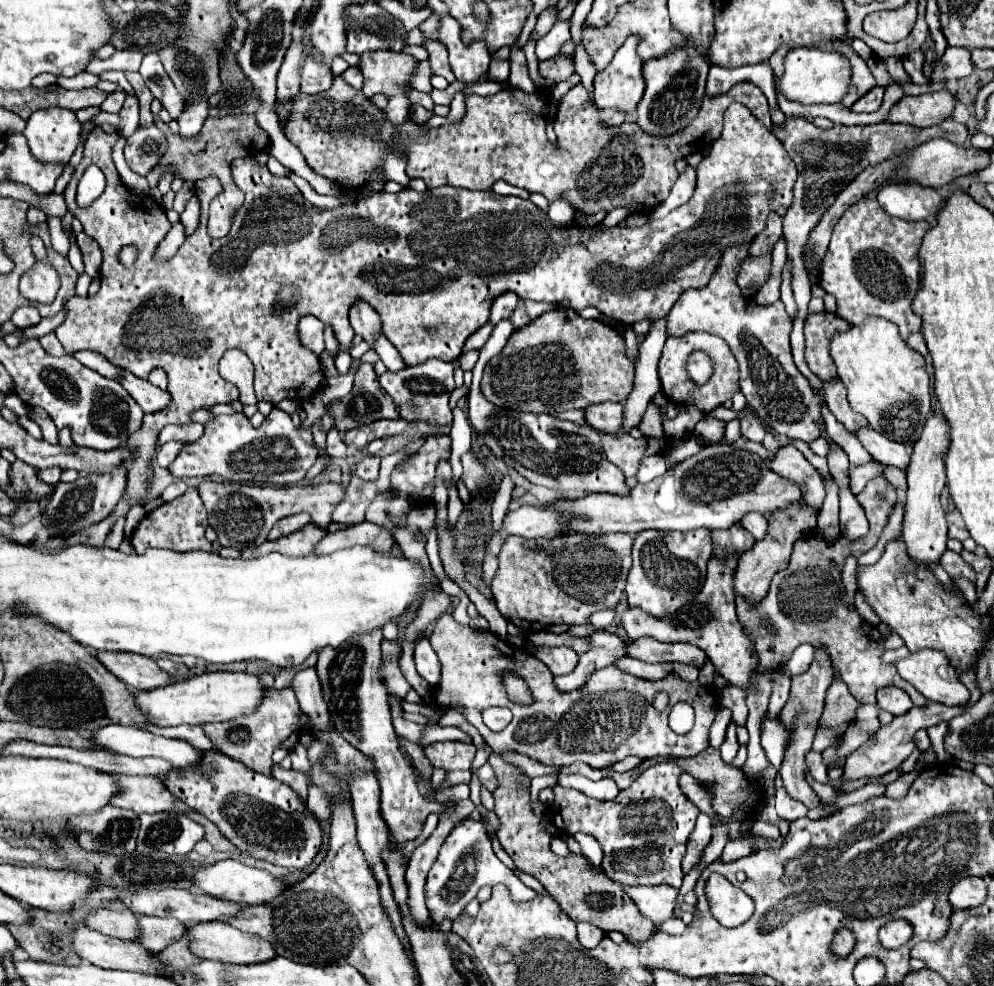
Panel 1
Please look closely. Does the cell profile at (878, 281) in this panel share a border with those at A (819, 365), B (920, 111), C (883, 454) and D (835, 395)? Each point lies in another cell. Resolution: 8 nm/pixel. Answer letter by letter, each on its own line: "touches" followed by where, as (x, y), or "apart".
A: touches (842, 318)
B: apart
C: apart
D: apart

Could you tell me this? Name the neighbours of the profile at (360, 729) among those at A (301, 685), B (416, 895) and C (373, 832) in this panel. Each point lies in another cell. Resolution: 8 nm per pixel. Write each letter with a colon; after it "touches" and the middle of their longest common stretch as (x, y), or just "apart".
A: touches (322, 693)
B: touches (449, 811)
C: touches (380, 810)

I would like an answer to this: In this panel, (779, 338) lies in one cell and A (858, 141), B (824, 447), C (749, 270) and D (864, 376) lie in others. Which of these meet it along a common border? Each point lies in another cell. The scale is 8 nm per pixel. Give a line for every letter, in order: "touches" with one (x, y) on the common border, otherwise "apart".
A: touches (791, 349)
B: touches (814, 439)
C: touches (738, 270)
D: apart

